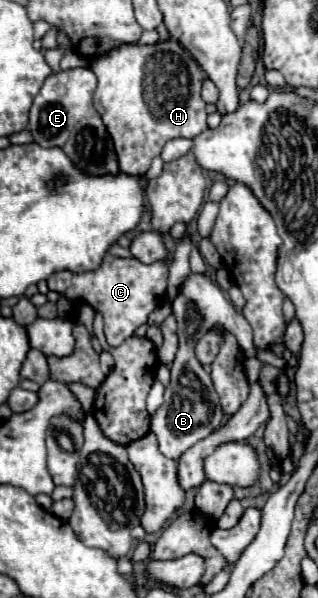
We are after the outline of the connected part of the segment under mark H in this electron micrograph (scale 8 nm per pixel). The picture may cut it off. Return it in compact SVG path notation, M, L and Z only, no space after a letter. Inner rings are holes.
M158 41L154 45L120 45L110 49L92 61L92 71L98 77L94 93L94 109L100 113L116 149L120 171L128 175L144 175L150 169L150 161L162 153L162 147L176 137L196 137L206 127L206 103L200 97L202 81L206 73L194 61L194 57L176 41Z

